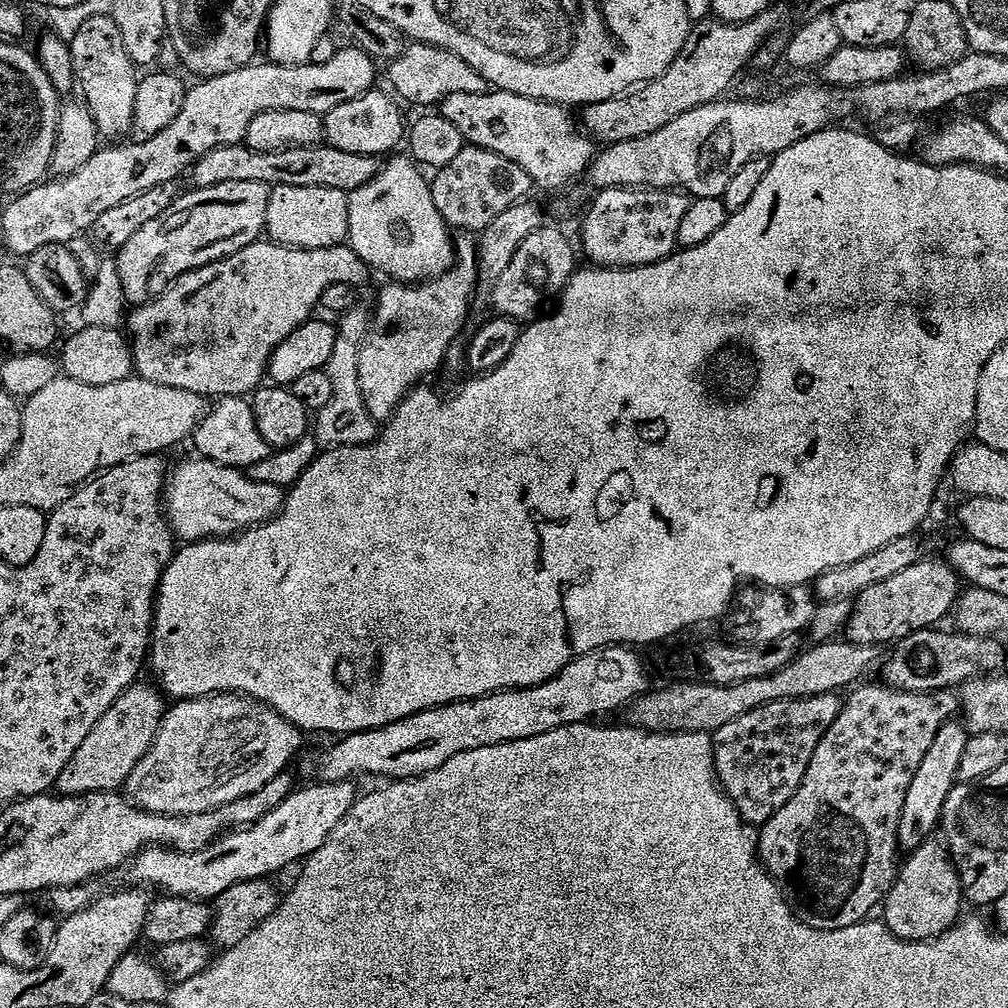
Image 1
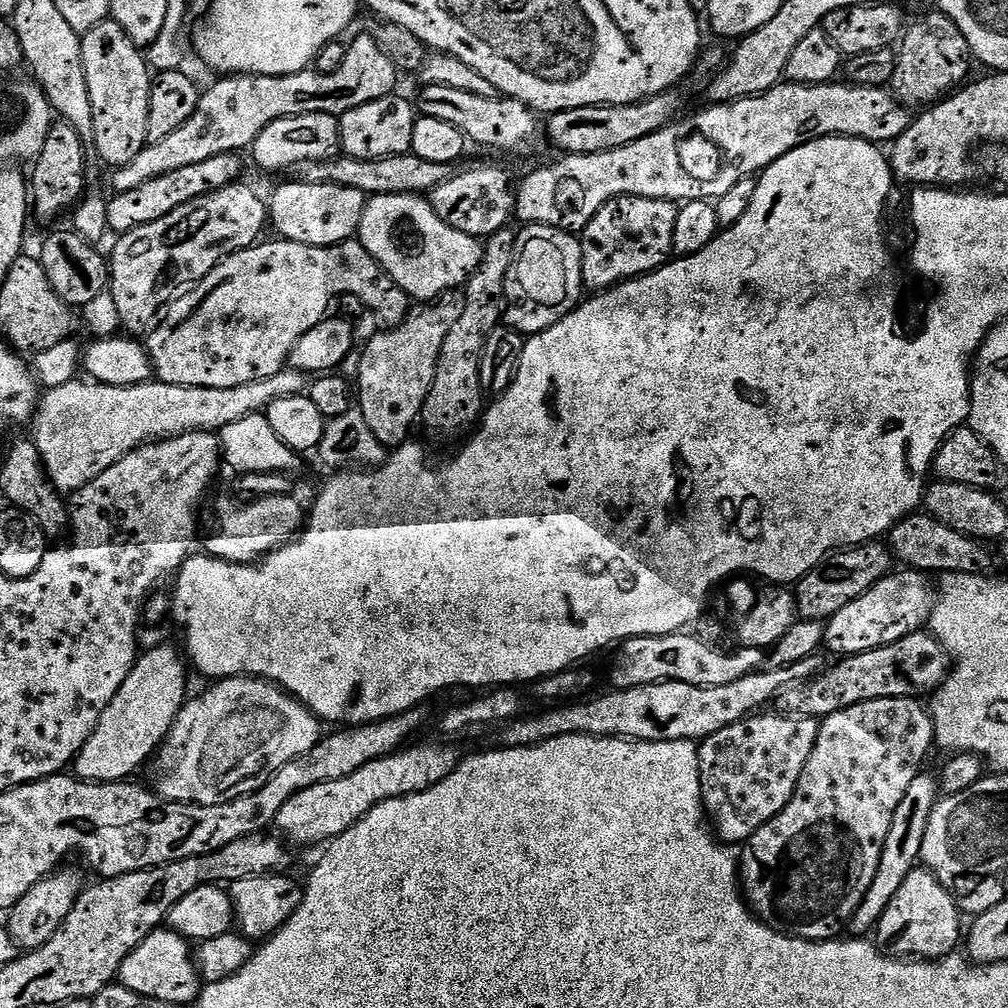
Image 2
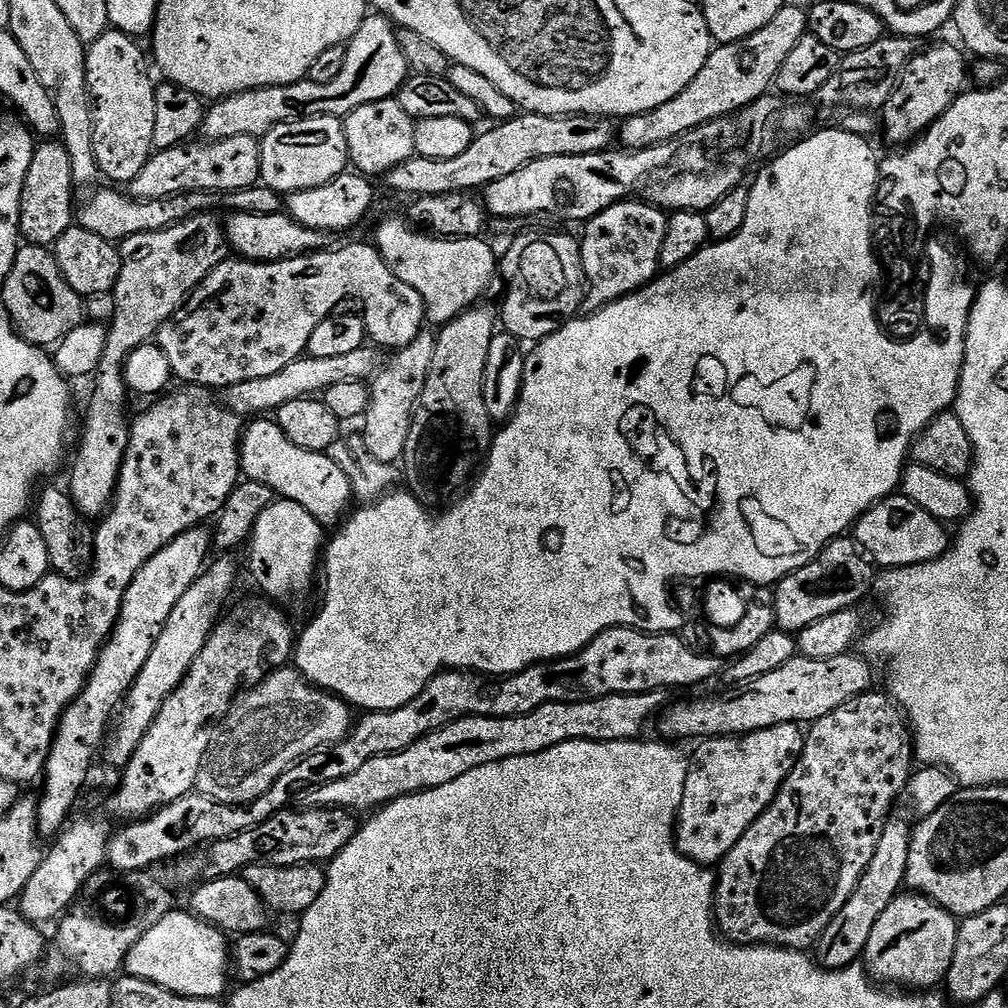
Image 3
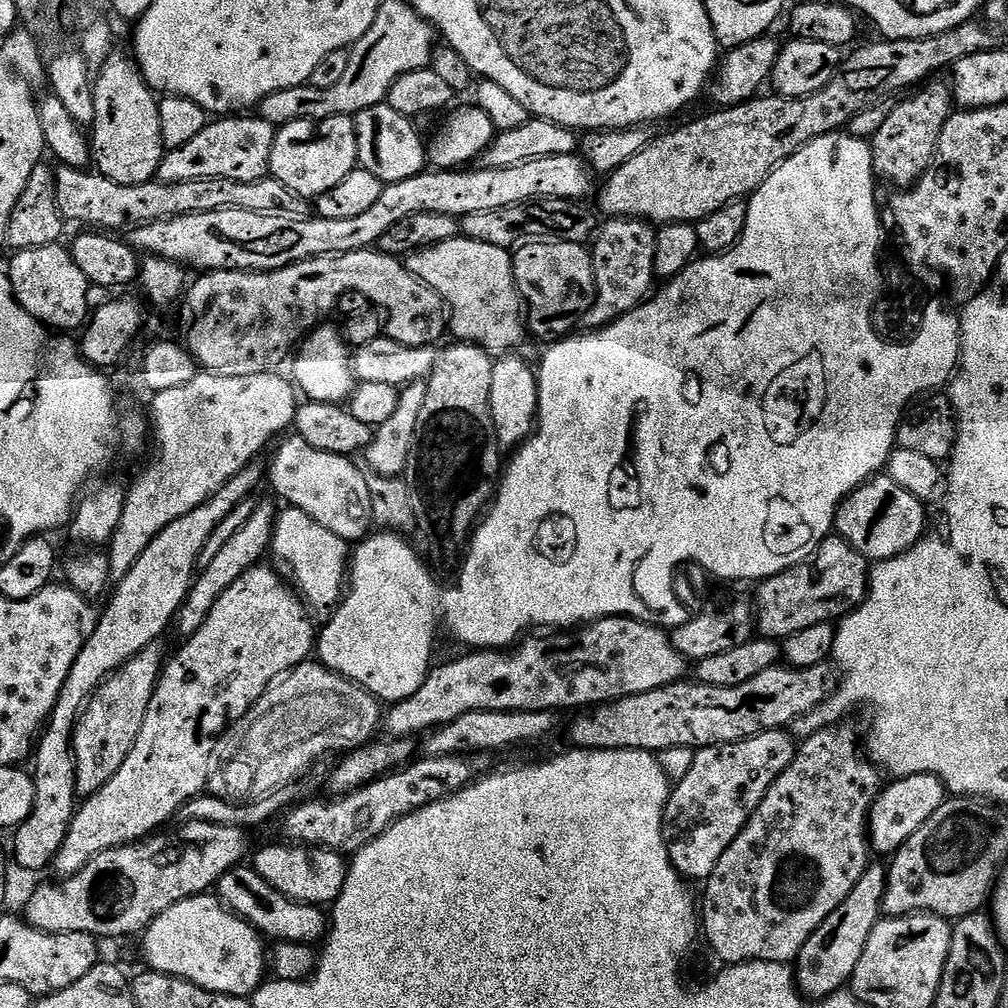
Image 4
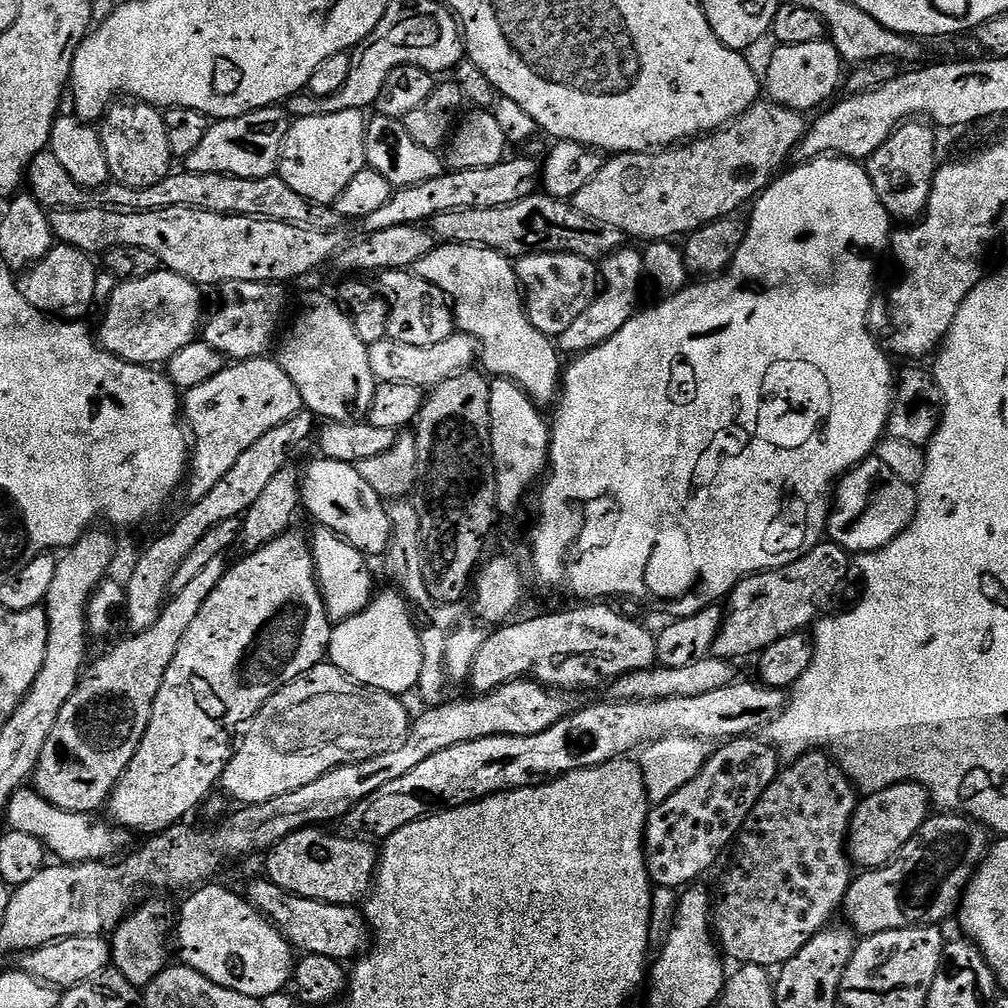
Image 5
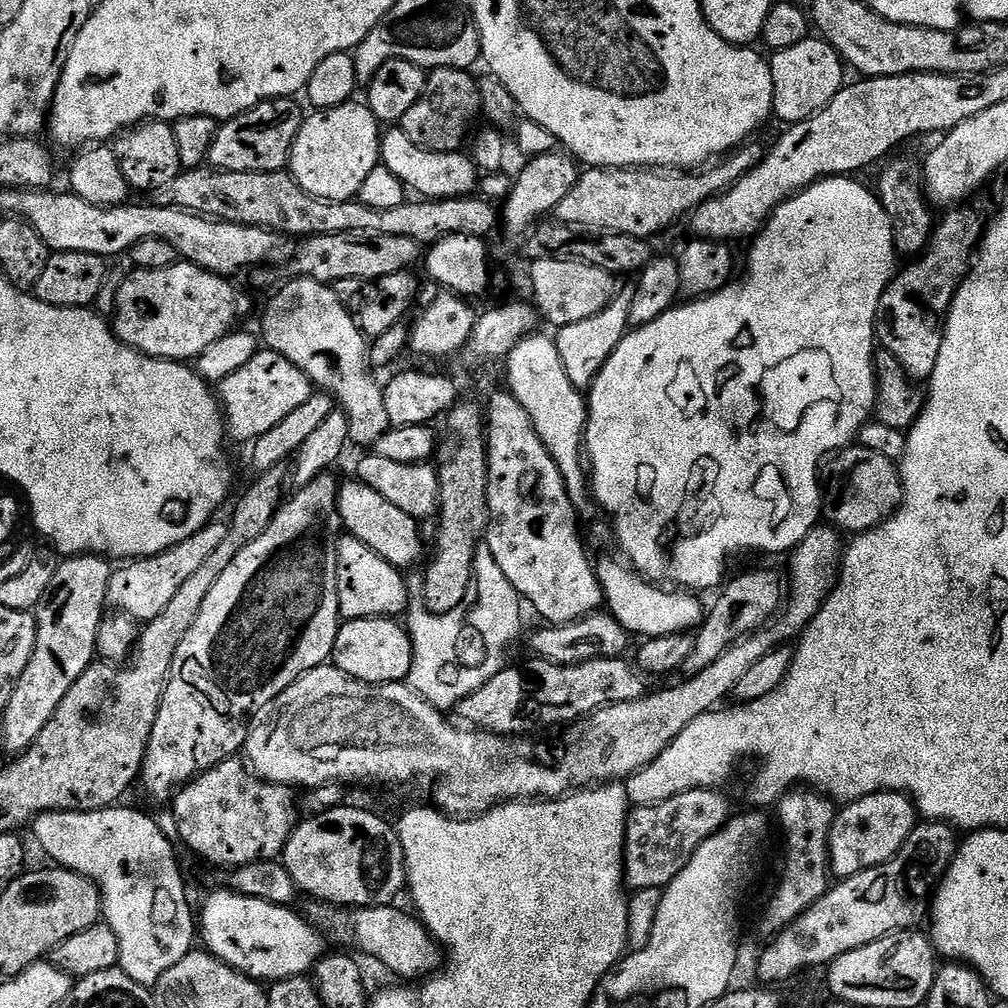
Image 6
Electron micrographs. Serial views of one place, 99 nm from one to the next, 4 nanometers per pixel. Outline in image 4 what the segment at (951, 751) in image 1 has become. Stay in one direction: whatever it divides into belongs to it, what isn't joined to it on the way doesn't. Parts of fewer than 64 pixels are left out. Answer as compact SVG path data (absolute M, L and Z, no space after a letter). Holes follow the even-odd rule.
M871 863L841 906L807 940L797 956L794 970L797 987L805 997L827 999L849 985L866 948L866 938L870 938L870 931L881 919L887 885L887 867L883 863Z

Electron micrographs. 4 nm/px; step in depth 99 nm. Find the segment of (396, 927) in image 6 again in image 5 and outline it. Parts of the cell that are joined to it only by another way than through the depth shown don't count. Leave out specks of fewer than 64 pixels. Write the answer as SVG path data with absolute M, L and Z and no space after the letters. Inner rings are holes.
M264 876L250 881L244 894L283 933L293 949L301 953L322 954L326 958L352 962L365 955L373 943L374 936L367 926L364 914L353 905L302 898L282 890Z

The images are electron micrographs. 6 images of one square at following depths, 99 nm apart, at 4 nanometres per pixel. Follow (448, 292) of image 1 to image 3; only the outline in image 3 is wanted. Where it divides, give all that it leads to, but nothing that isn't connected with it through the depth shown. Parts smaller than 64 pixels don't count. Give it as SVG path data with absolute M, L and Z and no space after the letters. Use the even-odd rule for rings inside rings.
M431 331L421 332L418 338L414 338L414 342L399 349L393 355L396 357L389 364L387 361L370 381L370 402L362 417L362 435L366 450L370 450L378 462L396 464L403 461L412 415L416 412L416 404L430 374L430 358L434 358L435 345L436 338Z

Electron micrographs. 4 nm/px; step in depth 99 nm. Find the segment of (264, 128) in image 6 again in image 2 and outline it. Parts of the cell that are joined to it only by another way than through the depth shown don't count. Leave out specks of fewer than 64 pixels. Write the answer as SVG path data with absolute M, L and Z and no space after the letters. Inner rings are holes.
M234 152L218 154L214 158L206 158L206 162L194 162L192 166L181 166L178 170L170 170L168 174L162 174L158 178L150 178L150 182L134 190L116 192L114 198L107 201L109 229L113 233L116 231L116 234L123 234L143 224L158 222L158 218L166 218L166 214L178 210L178 206L186 206L186 202L194 198L209 196L211 192L237 183L241 179L240 171L244 168L240 159Z

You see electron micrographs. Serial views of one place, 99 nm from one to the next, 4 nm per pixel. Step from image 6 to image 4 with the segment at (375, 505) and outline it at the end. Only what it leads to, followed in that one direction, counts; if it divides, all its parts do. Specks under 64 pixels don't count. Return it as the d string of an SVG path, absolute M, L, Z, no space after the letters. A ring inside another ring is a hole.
M289 435L289 440L279 441L280 449L272 456L272 465L267 465L266 480L291 507L302 510L314 518L326 530L334 530L338 538L359 542L373 531L372 499L368 489L368 476L356 469L356 460L326 454L306 446L301 436Z

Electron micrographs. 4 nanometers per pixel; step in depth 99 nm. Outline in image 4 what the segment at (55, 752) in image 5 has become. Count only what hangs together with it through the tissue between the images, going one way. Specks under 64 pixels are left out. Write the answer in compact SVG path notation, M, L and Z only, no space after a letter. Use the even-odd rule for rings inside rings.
M159 643L146 646L146 650L130 658L130 662L109 676L88 699L80 719L76 721L72 735L72 757L76 760L76 790L81 797L87 798L102 790L102 786L106 786L110 778L118 774L118 766L126 762L130 750L134 750L138 730L142 730L142 722L146 722L150 698L166 663L166 655L160 647Z

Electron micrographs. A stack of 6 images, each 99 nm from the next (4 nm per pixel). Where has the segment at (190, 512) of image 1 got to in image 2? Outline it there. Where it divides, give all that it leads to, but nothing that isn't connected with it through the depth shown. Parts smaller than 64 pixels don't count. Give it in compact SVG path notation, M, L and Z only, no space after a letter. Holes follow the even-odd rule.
M258 496L251 502L240 502L235 508L228 500L220 500L216 504L216 512L220 515L220 525L216 533L208 540L207 555L217 560L229 560L231 564L251 564L275 552L284 544L295 540L306 524L306 508L291 496Z

